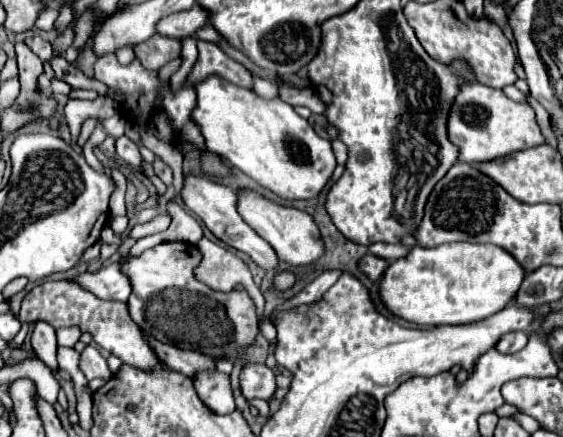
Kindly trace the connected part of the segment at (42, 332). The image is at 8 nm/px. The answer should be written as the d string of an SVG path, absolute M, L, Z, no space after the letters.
M35 322L35 328L31 332L31 346L51 370L57 370L57 340L55 340L55 328L47 322Z

